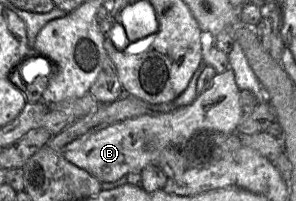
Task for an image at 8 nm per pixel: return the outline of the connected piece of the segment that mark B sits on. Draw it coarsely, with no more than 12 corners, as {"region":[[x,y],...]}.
{"region":[[234,71],[191,104],[90,131],[63,155],[101,183],[199,131],[238,131]]}

